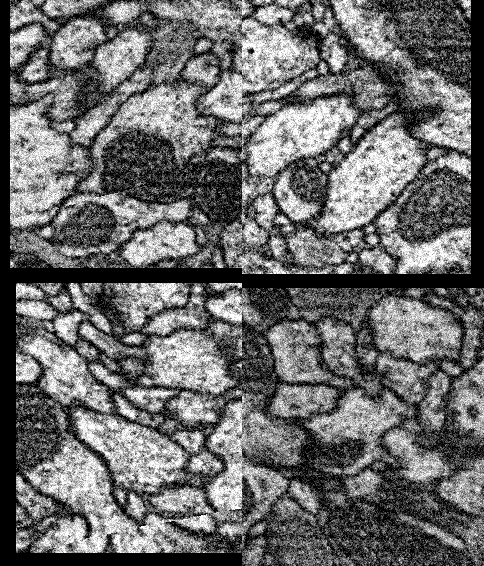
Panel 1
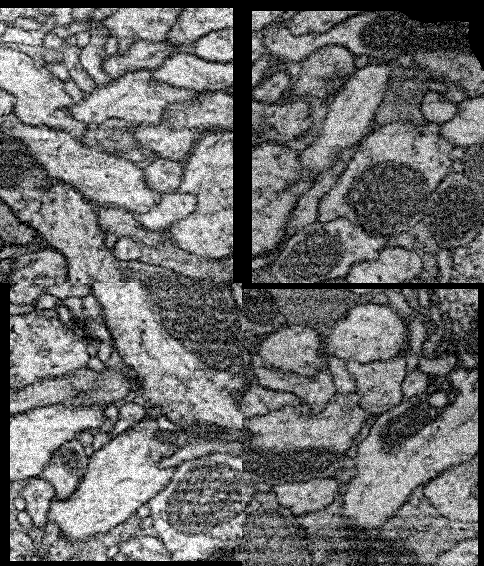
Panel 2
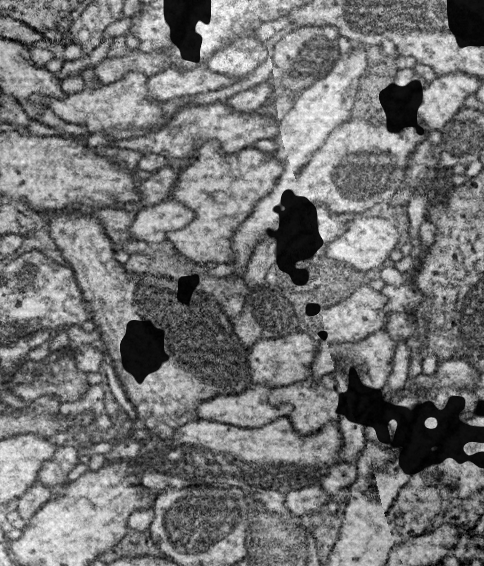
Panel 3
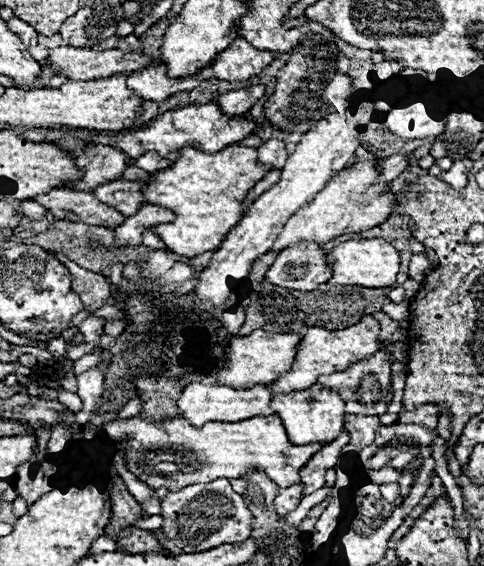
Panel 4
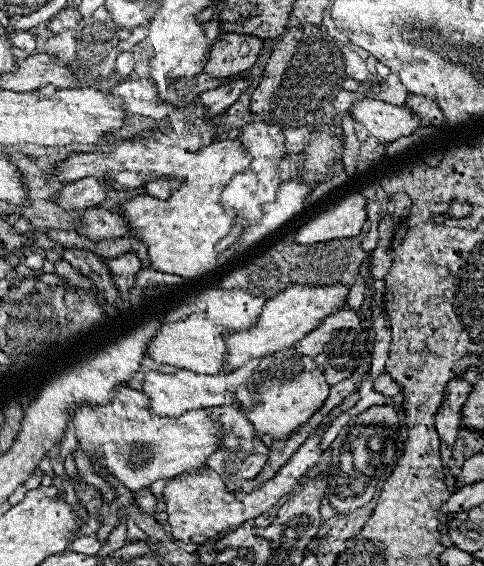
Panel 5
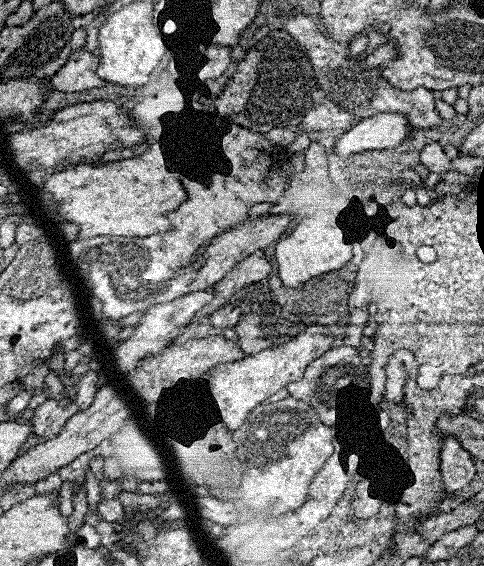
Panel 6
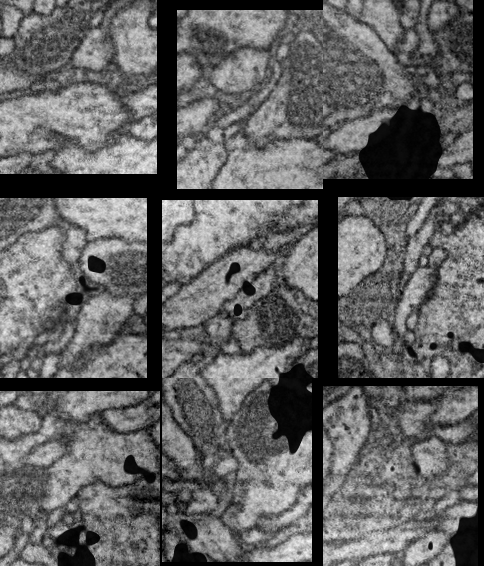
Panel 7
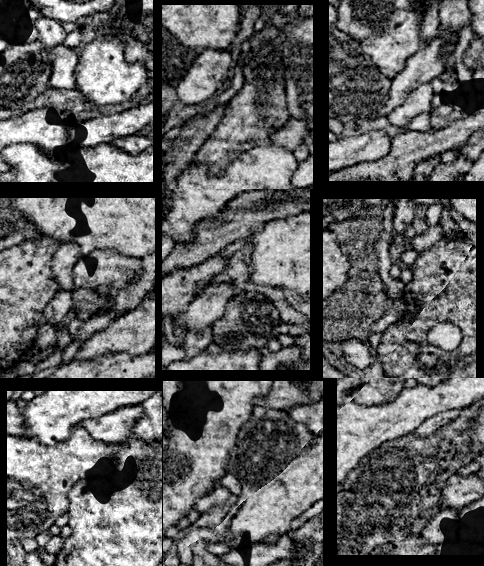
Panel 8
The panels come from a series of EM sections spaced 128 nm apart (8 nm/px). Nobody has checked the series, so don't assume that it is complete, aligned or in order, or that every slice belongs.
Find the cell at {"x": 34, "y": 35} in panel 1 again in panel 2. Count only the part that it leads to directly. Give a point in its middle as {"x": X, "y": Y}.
{"x": 183, "y": 70}

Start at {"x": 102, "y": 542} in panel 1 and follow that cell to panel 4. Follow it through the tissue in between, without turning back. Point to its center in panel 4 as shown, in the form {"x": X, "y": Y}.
{"x": 31, "y": 292}

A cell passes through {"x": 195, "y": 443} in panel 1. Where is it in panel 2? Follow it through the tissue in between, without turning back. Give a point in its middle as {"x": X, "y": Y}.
{"x": 163, "y": 174}

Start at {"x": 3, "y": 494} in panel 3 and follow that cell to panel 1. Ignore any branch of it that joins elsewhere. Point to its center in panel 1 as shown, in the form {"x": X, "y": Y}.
{"x": 297, "y": 131}

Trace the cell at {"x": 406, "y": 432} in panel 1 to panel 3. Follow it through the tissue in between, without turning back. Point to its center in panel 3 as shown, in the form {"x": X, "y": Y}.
{"x": 373, "y": 523}

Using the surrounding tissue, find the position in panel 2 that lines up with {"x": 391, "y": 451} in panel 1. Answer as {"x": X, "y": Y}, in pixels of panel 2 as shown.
{"x": 373, "y": 456}

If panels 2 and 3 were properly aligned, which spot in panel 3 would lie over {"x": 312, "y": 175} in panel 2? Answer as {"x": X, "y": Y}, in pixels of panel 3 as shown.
{"x": 298, "y": 151}

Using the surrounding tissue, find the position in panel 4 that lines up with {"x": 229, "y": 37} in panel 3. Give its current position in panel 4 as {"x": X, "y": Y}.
{"x": 231, "y": 34}

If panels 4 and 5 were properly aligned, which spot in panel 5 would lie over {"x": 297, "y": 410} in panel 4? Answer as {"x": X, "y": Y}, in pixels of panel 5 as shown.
{"x": 281, "y": 374}

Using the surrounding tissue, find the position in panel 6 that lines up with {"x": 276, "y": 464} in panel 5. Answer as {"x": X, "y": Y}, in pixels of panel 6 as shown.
{"x": 275, "y": 509}

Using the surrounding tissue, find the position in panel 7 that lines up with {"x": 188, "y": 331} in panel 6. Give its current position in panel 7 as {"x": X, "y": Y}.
{"x": 188, "y": 326}

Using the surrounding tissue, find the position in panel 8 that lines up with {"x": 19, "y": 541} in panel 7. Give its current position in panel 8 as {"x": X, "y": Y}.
{"x": 16, "y": 553}

